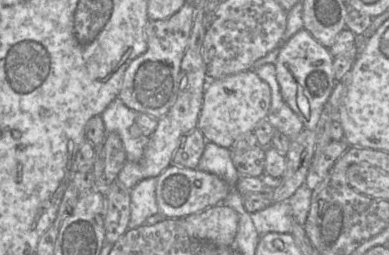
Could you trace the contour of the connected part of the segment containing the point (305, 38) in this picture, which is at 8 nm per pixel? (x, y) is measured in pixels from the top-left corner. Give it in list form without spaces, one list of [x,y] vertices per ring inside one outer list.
[[[305,29],[296,32],[280,49],[274,63],[281,95],[308,130],[315,130],[321,112],[328,102],[336,79],[333,56]]]

